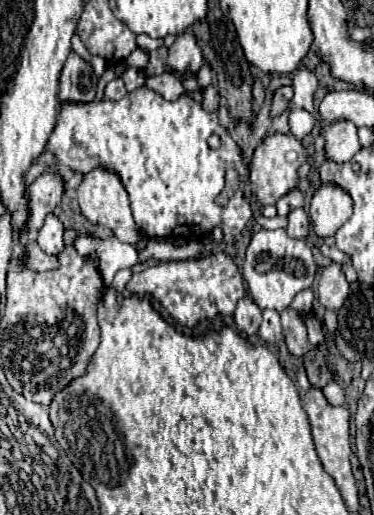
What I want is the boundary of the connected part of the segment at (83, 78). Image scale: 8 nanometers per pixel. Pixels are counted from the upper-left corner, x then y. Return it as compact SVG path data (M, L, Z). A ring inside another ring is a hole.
M71 51L59 75L59 99L89 103L95 99L95 89L97 75L93 73L91 63Z

